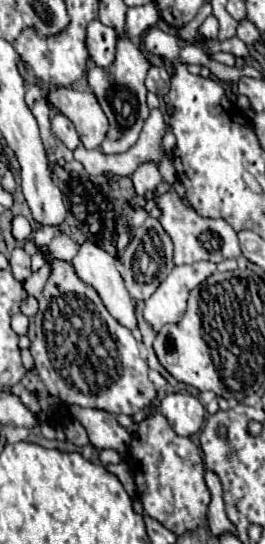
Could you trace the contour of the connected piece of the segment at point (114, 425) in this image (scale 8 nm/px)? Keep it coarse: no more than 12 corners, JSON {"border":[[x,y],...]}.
{"border":[[71,407],[91,445],[127,453],[131,435],[103,409]]}

